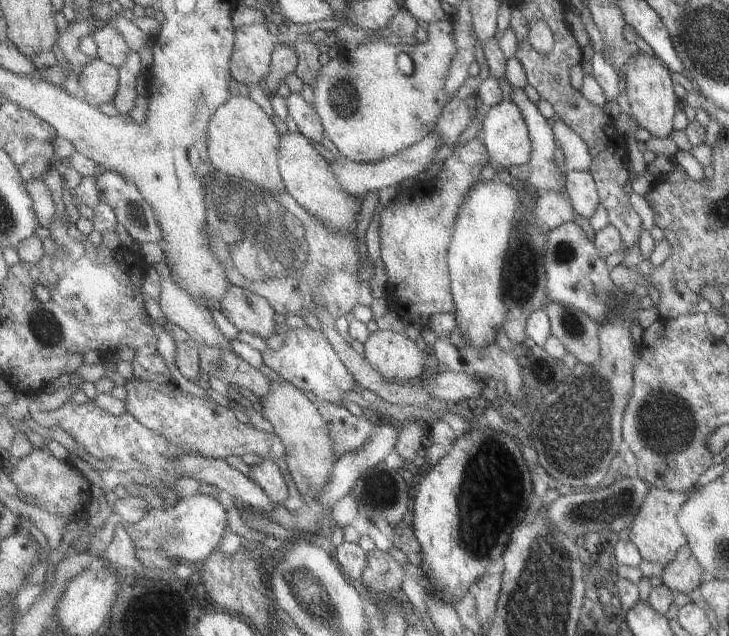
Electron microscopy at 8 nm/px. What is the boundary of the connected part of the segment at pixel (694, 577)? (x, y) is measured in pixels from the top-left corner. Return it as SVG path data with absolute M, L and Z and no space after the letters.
M684 545L672 562L664 566L661 579L664 585L676 594L690 593L696 589L702 580L703 570L700 563L694 558L690 547Z

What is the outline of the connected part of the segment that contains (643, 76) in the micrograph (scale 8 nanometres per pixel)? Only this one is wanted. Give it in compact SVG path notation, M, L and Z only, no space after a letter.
M639 50L639 53L630 58L628 65L624 67L624 80L626 80L626 96L630 101L633 120L639 128L648 130L652 137L669 137L673 130L673 119L676 110L681 107L680 100L674 92L674 84L671 72L666 64L658 56L648 55Z

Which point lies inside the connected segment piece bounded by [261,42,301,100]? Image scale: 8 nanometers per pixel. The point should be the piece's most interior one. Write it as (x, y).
(286, 60)

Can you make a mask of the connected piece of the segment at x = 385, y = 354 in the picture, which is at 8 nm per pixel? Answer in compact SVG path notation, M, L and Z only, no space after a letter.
M378 329L364 343L366 358L390 380L416 380L427 370L426 354L407 332Z

